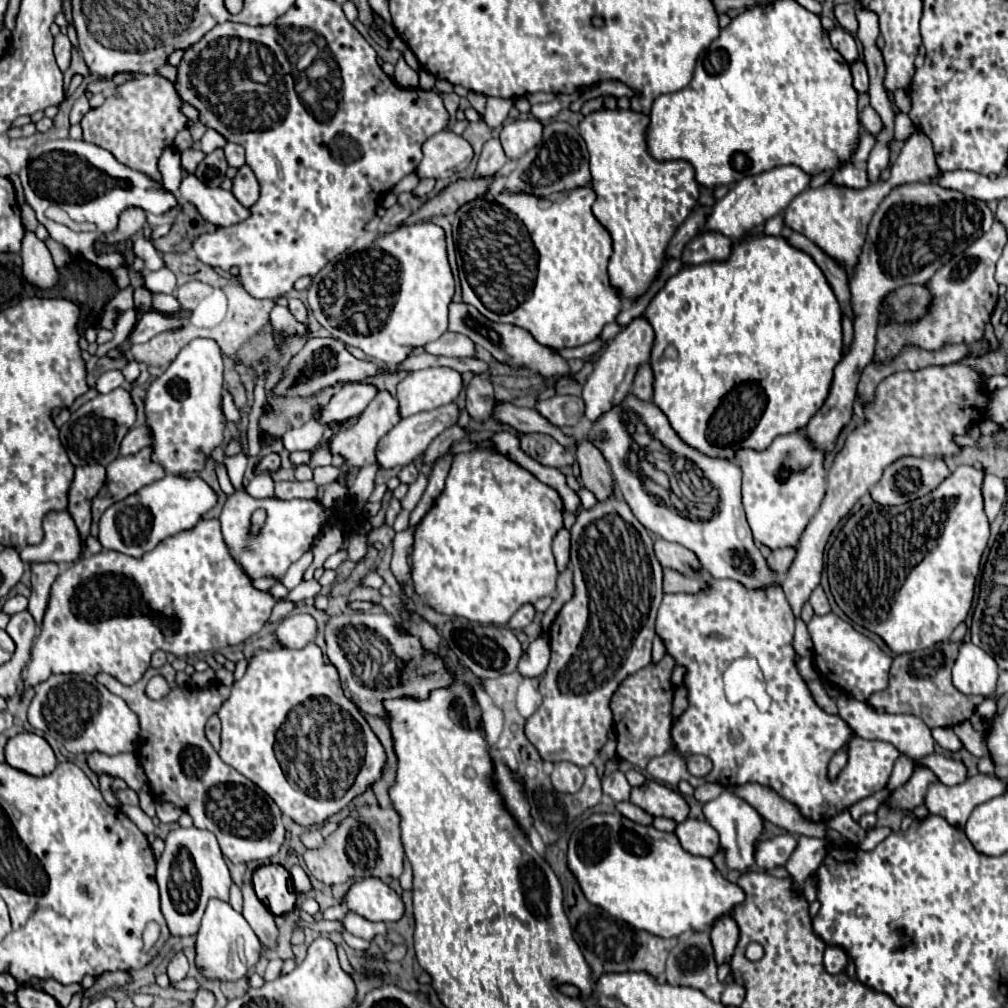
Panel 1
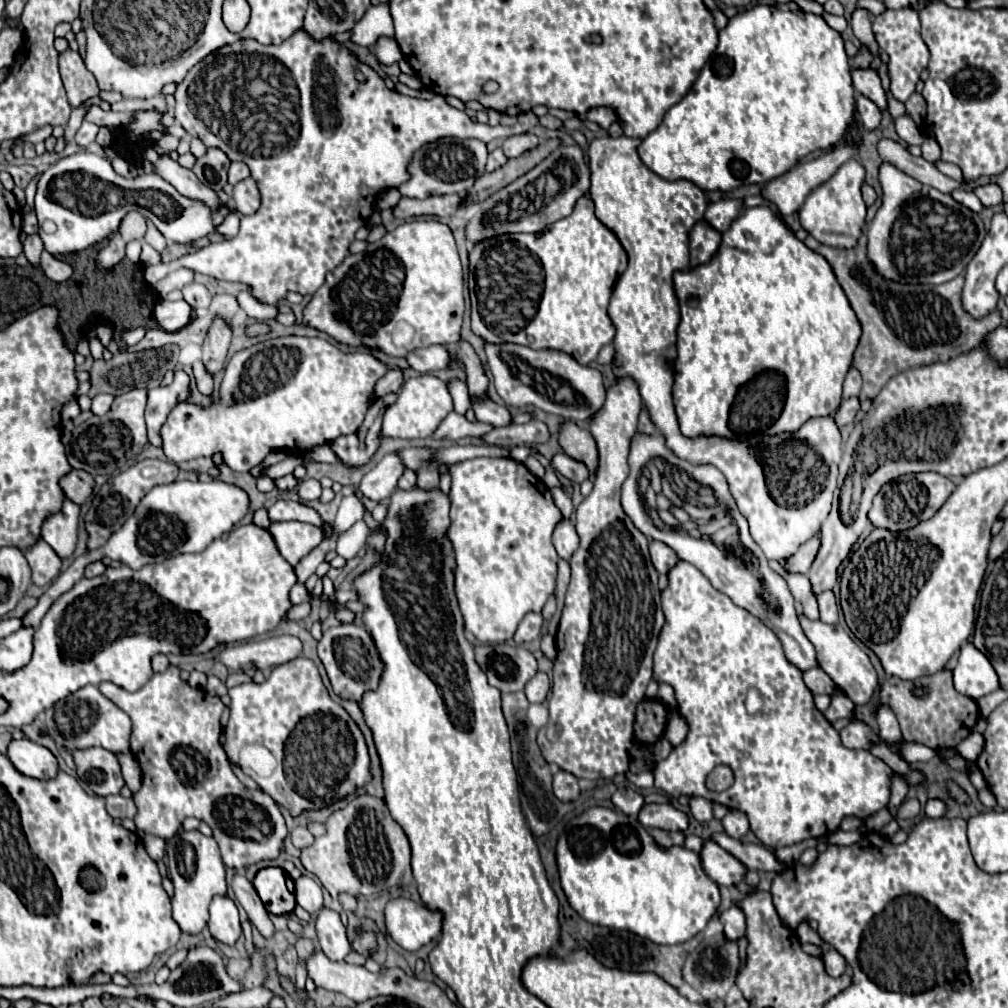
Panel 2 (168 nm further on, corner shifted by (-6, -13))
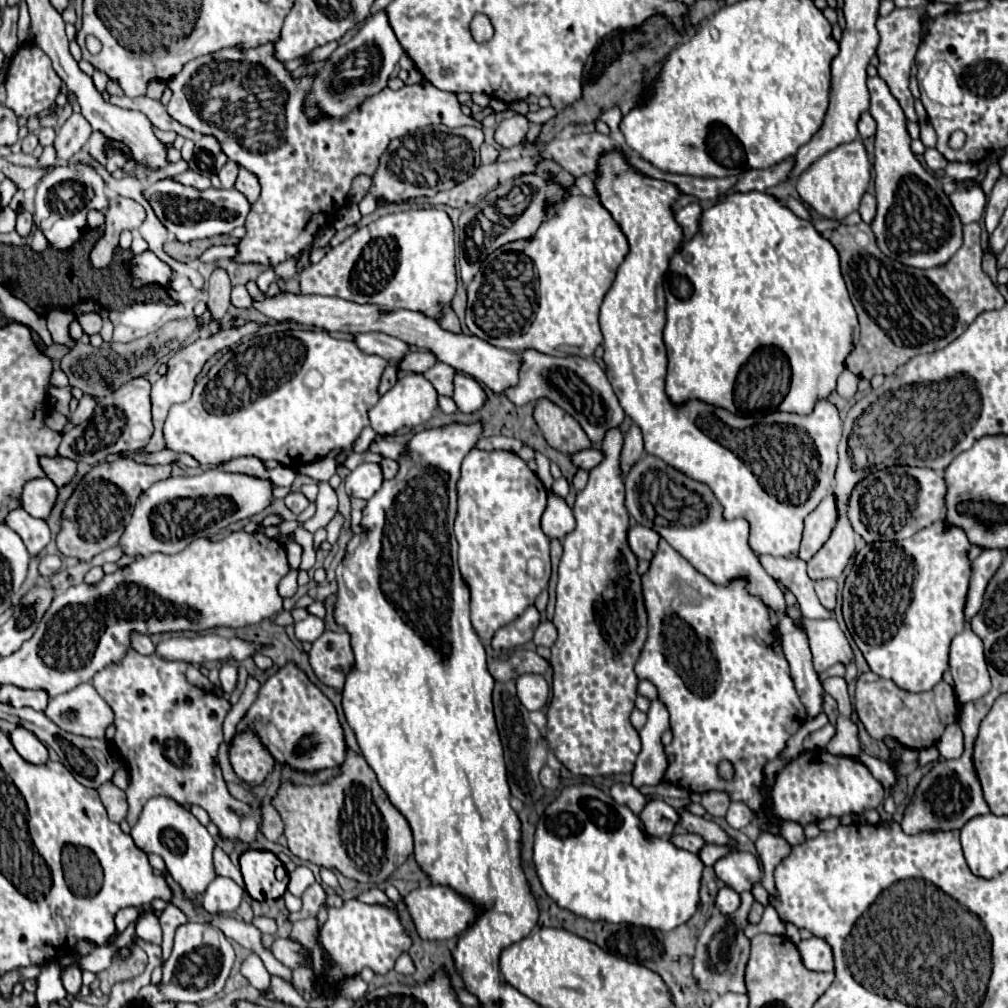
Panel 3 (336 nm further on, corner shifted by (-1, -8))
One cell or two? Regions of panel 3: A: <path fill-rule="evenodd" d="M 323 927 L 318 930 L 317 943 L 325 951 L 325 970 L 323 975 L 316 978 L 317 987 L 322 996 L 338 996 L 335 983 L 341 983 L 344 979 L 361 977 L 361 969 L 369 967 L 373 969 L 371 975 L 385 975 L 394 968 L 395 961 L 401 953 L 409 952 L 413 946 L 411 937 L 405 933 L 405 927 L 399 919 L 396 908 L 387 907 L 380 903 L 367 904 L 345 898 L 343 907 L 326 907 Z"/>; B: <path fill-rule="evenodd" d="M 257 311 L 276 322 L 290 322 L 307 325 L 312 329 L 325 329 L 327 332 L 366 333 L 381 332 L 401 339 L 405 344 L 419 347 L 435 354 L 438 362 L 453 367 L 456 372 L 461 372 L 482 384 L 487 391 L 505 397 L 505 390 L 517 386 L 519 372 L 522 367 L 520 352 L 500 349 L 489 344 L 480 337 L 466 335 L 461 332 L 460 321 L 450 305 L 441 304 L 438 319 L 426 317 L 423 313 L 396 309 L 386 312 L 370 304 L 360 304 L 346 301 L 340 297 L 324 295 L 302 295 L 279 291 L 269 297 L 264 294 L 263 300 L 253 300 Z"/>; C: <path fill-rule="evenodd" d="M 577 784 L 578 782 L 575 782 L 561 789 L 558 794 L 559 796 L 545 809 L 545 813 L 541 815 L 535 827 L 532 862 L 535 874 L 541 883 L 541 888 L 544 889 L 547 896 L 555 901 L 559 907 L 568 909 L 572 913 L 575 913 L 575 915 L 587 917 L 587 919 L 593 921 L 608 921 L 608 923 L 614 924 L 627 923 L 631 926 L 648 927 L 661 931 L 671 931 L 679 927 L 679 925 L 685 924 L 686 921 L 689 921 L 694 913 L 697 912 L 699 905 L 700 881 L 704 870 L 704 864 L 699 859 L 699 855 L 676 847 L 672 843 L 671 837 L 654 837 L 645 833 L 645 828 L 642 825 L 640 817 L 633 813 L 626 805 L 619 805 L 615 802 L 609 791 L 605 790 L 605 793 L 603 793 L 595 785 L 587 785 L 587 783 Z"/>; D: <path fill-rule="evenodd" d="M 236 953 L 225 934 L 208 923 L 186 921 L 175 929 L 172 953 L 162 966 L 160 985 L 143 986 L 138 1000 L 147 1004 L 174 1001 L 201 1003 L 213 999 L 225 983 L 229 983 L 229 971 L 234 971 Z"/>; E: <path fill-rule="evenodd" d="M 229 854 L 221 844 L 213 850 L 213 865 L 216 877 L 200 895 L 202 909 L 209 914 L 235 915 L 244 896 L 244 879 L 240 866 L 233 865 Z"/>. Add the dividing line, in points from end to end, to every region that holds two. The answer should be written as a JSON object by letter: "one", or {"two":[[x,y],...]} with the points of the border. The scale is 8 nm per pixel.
{"A":"one","B":{"two":[[435,320],[447,330],[462,332]]},"C":"one","D":"one","E":{"two":[[216,874],[229,876],[242,887]]}}

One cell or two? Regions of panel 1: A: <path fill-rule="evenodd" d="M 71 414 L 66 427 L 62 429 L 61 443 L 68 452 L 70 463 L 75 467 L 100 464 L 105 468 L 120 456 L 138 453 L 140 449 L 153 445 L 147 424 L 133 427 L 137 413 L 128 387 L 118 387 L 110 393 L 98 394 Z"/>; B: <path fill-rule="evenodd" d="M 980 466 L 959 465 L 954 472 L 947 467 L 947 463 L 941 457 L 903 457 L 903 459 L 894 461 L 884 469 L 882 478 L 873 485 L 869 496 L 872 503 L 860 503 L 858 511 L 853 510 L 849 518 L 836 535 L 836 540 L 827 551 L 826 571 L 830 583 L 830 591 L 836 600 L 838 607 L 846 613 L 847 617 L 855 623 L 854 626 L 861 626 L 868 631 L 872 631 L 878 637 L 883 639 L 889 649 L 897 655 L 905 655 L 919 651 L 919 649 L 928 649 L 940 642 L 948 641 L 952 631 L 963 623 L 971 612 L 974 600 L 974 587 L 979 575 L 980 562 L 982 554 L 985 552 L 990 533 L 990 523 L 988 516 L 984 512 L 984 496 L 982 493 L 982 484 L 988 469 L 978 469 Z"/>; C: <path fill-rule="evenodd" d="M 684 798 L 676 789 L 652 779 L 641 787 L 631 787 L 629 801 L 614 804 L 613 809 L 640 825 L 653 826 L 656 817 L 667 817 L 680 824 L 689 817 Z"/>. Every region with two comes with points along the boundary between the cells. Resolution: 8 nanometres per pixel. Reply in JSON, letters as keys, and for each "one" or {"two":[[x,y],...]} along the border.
{"A":{"two":[[133,427],[119,444],[119,453],[121,455]]},"B":{"two":[[950,471],[930,492],[914,500],[892,506],[873,502]]},"C":{"two":[[628,802],[639,806],[654,818]]}}

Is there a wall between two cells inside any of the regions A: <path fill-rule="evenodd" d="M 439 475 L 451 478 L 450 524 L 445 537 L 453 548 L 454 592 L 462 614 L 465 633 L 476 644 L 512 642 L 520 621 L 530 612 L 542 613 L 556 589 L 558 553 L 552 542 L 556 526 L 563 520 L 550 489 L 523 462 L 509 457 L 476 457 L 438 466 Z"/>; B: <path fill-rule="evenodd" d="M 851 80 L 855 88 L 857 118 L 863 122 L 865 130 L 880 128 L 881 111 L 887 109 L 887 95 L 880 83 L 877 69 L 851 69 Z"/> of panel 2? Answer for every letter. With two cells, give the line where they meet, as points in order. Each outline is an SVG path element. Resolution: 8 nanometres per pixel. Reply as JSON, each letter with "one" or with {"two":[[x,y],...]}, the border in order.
{"A":"one","B":{"two":[[855,93],[858,92],[867,96],[881,110]]}}

